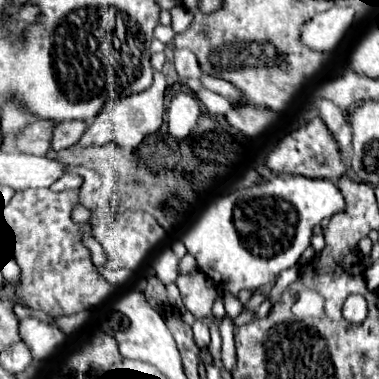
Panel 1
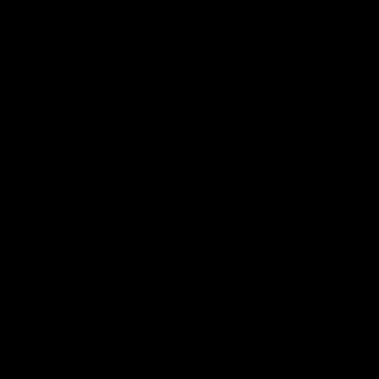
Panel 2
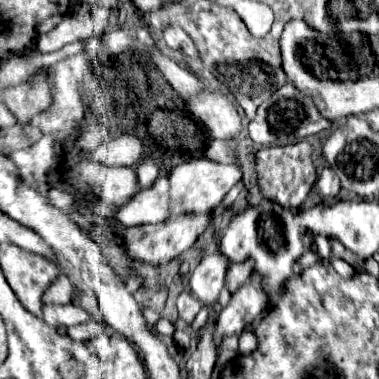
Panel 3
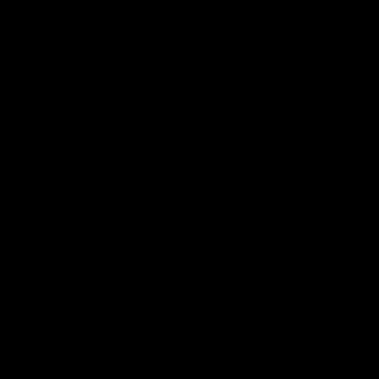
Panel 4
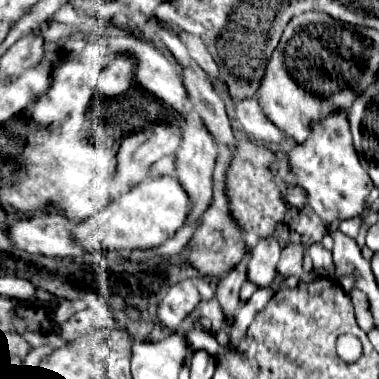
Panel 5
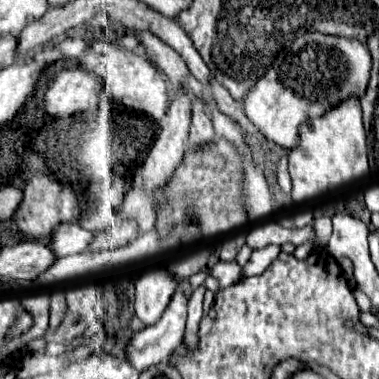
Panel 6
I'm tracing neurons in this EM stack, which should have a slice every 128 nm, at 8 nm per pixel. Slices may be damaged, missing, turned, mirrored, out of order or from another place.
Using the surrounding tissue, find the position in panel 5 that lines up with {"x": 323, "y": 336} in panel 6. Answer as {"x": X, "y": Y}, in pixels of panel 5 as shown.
{"x": 323, "y": 363}

